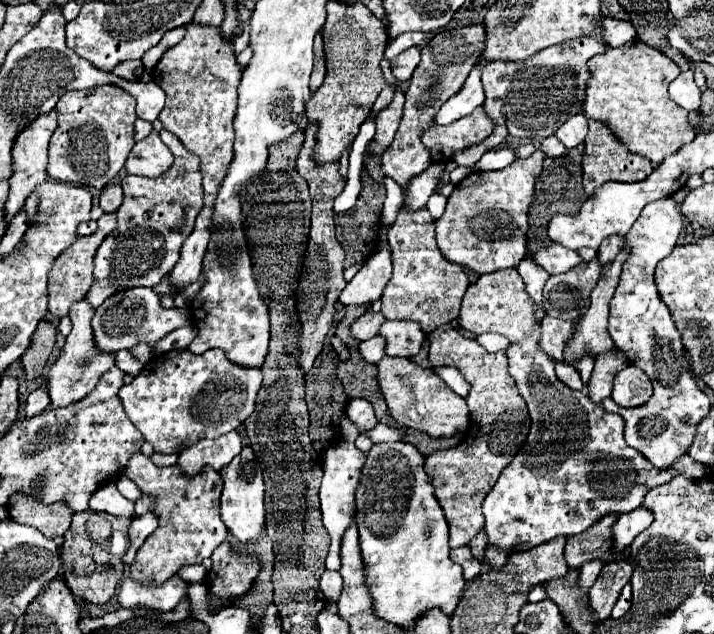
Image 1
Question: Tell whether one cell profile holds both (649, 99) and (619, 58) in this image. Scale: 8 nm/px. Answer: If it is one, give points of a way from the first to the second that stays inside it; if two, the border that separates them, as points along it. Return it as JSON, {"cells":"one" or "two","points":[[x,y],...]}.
{"cells":"one","points":[[636,78]]}

